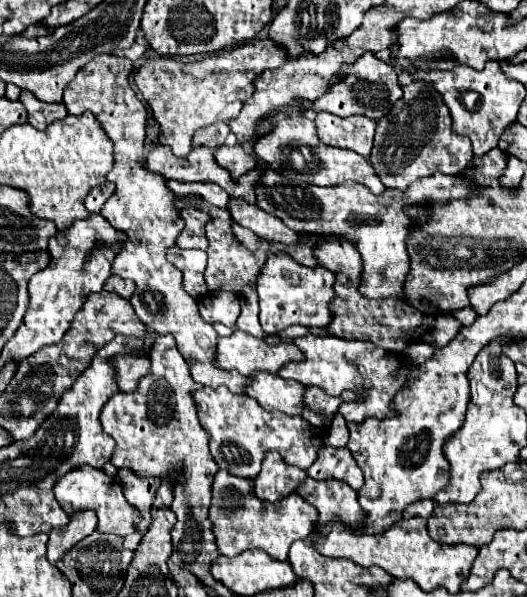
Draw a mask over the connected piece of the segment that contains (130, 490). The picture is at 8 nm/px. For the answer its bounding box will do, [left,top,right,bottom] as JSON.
[118,469,162,533]

